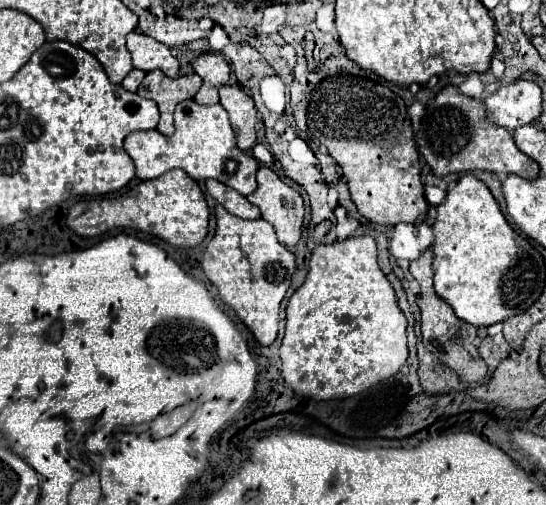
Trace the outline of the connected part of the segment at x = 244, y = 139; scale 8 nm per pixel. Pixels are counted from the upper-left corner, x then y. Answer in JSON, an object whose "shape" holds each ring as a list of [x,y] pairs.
{"shape":[[[239,85],[221,87],[219,97],[221,105],[229,113],[239,149],[249,151],[255,145],[255,123],[257,123],[257,109],[253,105],[253,99]]]}

